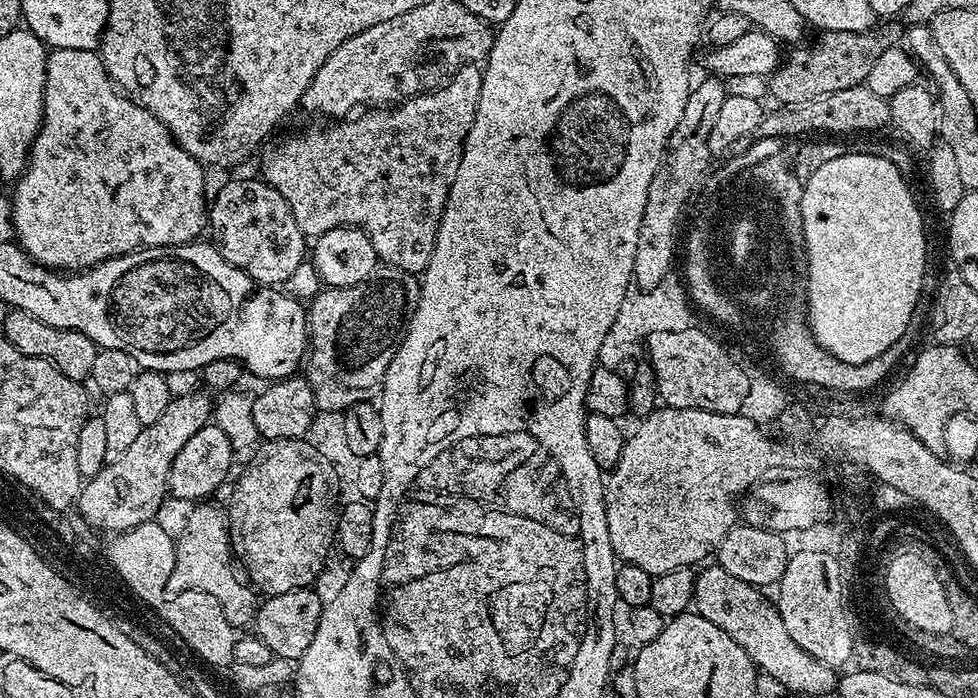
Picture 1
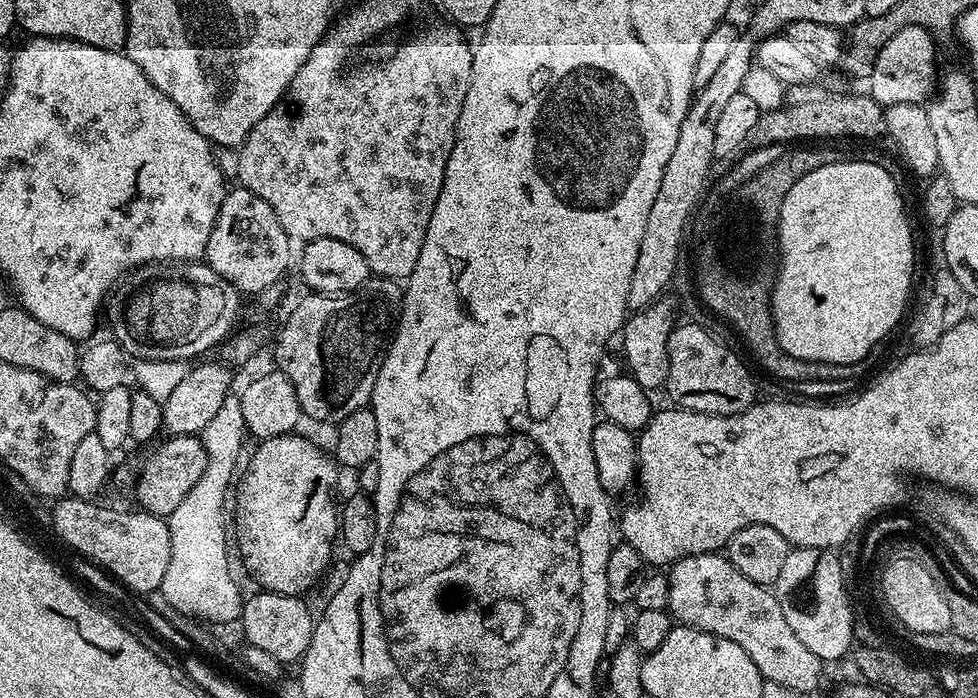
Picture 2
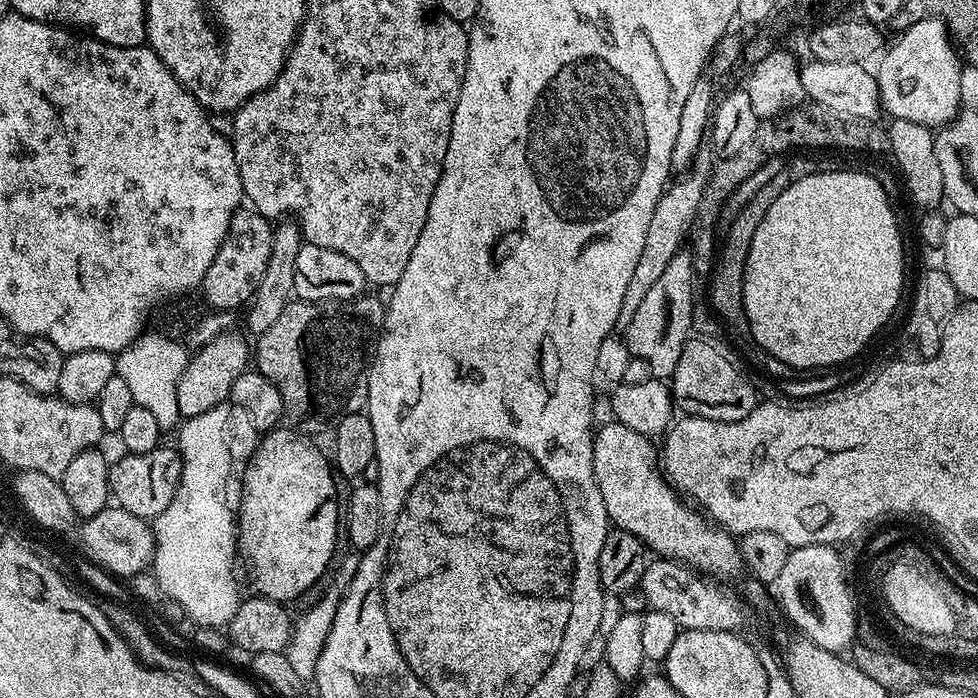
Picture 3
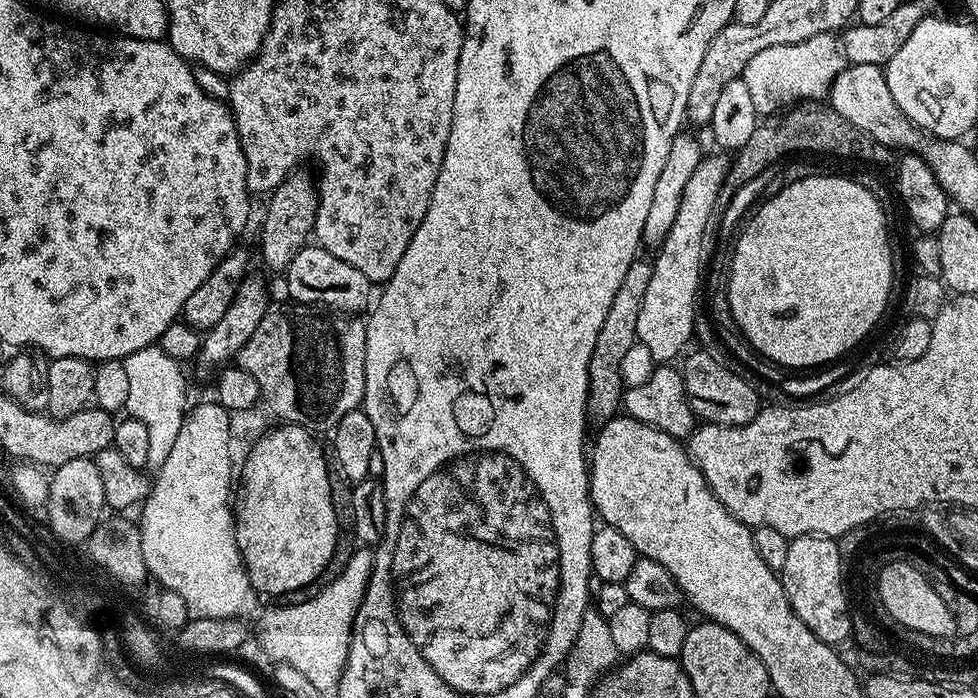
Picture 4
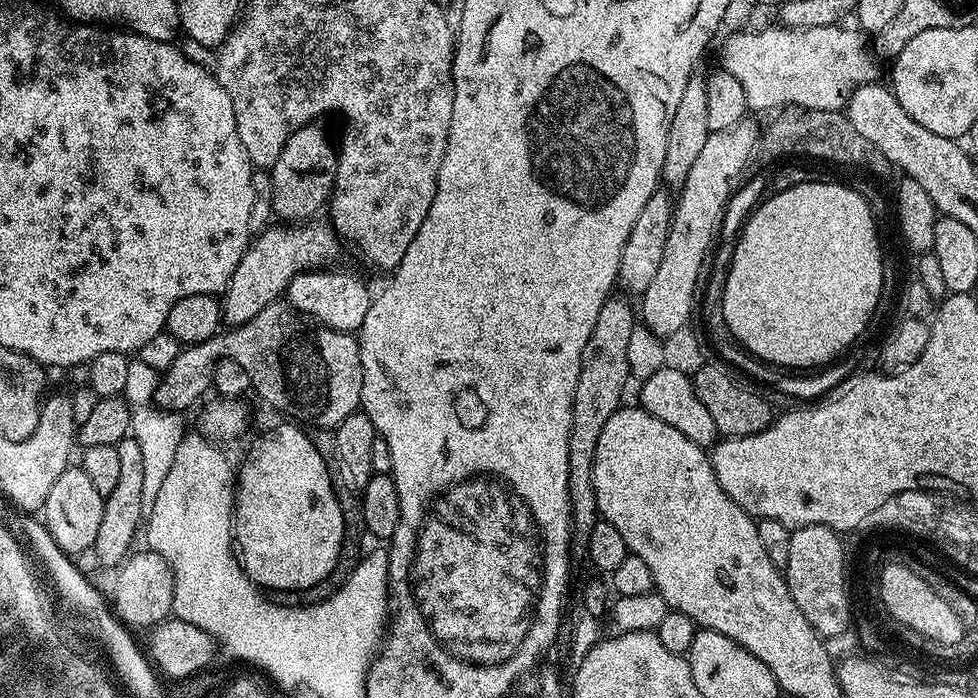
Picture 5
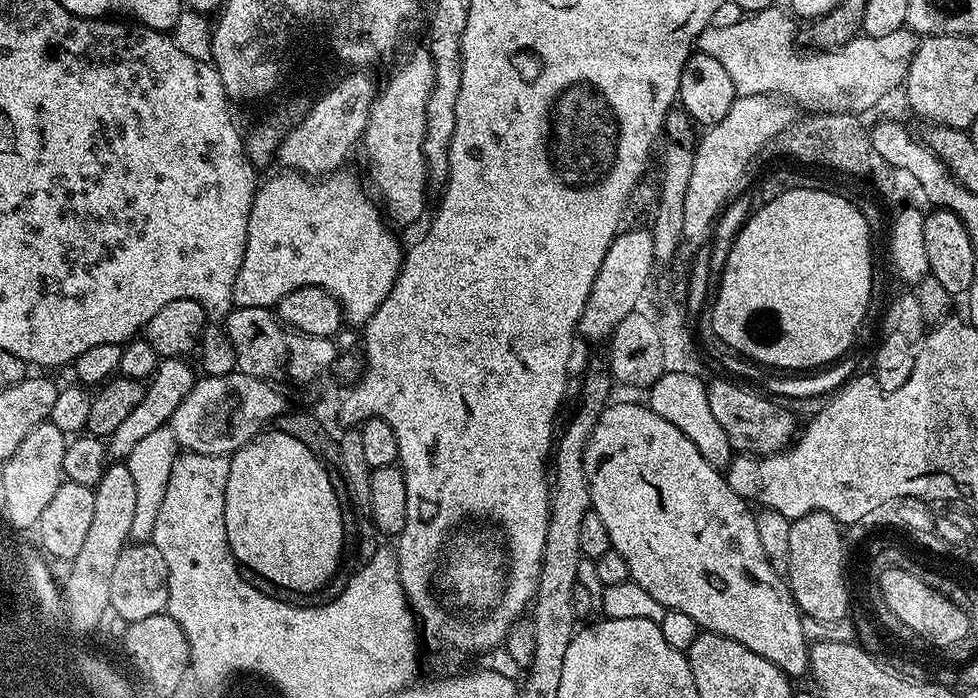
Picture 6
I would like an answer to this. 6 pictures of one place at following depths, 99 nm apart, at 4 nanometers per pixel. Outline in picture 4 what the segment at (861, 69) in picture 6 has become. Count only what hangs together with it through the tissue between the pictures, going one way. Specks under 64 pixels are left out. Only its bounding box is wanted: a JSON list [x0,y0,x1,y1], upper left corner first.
[742,34,846,118]

